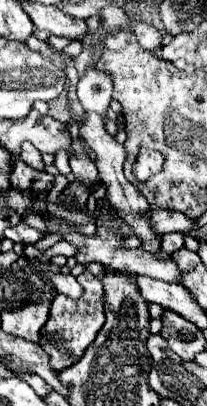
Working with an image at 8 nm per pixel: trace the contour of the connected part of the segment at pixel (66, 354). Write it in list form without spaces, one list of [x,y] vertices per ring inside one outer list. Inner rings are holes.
[[[89,271],[81,273],[77,281],[83,285],[85,293],[79,299],[69,299],[65,295],[55,295],[49,311],[49,321],[43,327],[43,349],[51,355],[51,367],[55,371],[63,371],[63,367],[69,367],[71,363],[77,363],[85,349],[95,341],[97,333],[101,331],[105,323],[105,311],[101,303],[101,283],[93,281]]]

